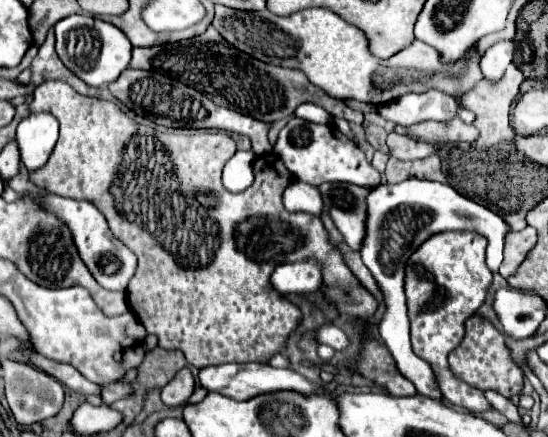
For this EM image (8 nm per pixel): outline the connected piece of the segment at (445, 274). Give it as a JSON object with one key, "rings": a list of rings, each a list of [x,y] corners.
{"rings":[[[454,230],[430,236],[406,262],[406,302],[412,330],[412,350],[426,360],[438,380],[442,396],[452,404],[470,412],[490,410],[484,392],[458,380],[448,368],[448,354],[462,342],[466,328],[464,322],[484,304],[486,292],[492,284],[492,272],[486,266],[486,240],[482,234],[468,230]]]}

